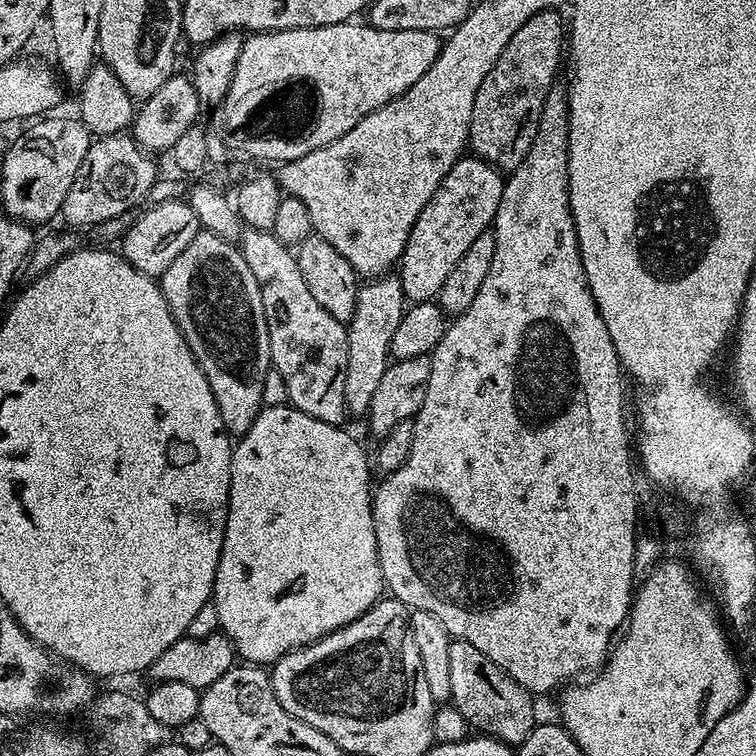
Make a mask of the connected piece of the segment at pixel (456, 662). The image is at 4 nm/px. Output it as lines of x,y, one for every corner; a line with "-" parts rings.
452,641
450,646
450,690
452,691
451,707
456,708
462,714
469,729
492,736
509,746
519,746
538,723
536,708
532,705
533,693
518,686
518,682
514,682
514,678
510,678
510,674
506,674
506,670
494,666
494,662
490,662
490,658
486,658
486,654
482,654
482,650
470,646
470,642

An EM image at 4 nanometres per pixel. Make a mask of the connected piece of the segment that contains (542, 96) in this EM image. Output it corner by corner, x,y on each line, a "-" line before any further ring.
556,10
534,14
534,18
530,18
530,22
525,22
518,30
518,34
514,34
514,38
506,42
506,50
502,50
498,62
494,62
494,70
490,70
490,74
486,74
486,79
482,81
482,86
478,86
478,94
474,98
474,114
470,118
468,142
475,155
485,160
487,164
493,164
501,173
507,174
522,166
522,158
526,158
526,150
530,150
530,142
534,142
534,134
538,134
538,118
542,118
542,106
546,102
546,94
550,94
550,90
557,83
556,71
560,68
560,56
562,60
562,49
566,44
566,20
565,17
563,20
560,15
561,13

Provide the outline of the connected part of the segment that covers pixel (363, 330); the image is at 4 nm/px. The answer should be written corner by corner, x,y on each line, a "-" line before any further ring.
385,274
372,278
368,284
356,293
356,305
352,319
347,321
348,353
346,354
346,390
344,406
349,417
367,417
370,401
382,383
382,374
386,374
390,363
394,330
402,322
406,311
404,287
400,284
399,275

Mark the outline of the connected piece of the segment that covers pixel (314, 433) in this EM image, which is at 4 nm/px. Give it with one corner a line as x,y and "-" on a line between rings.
283,404
273,408
261,408
260,415
252,423
250,430
246,430
243,436
235,441
230,462
228,517
216,581
212,587
212,600
218,610
220,631
230,638
230,642
236,647
237,657
241,661
257,666
271,666
288,652
312,644
326,634
354,622
385,595
386,585
378,562
378,542
374,534
374,518
372,517
374,479
372,480
373,473
370,471
370,456
369,453
368,456
364,453
363,446
346,429
347,427
338,424
310,418
310,414

